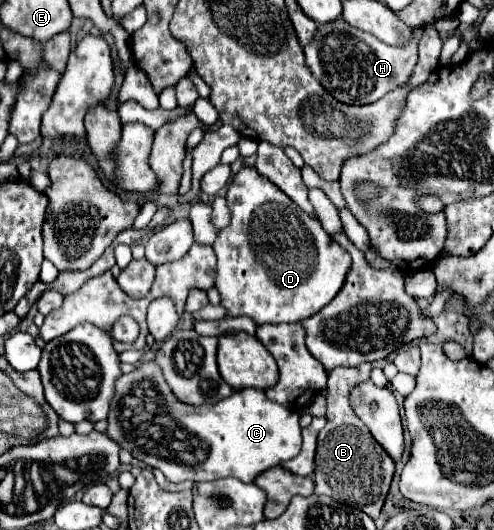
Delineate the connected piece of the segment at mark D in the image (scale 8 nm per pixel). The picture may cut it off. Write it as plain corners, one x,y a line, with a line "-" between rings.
244,165
234,175
226,199
232,211
232,219
230,225
220,231
212,247
218,257
216,289
220,291
220,305
226,309
228,317
246,315
254,319
256,325
296,323
300,319
312,317
336,297
346,281
352,259
348,251
330,239
316,217
304,213
270,179
260,175
256,167
248,165

